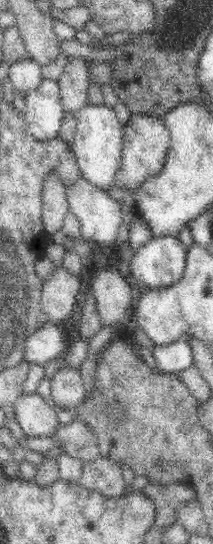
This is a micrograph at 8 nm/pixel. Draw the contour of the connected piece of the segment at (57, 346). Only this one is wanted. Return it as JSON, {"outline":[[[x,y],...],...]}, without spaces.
{"outline":[[[48,322],[23,340],[21,356],[23,362],[43,366],[59,356],[65,346],[67,341],[62,338],[60,328]]]}

